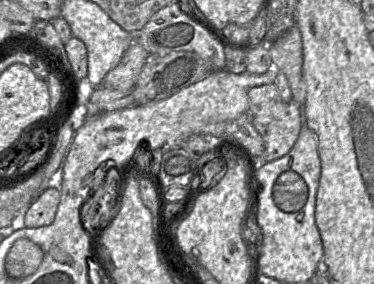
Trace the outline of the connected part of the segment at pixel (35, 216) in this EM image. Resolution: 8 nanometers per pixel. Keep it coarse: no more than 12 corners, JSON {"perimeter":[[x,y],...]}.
{"perimeter":[[46,188],[28,207],[23,225],[38,228],[55,218],[61,193]]}

